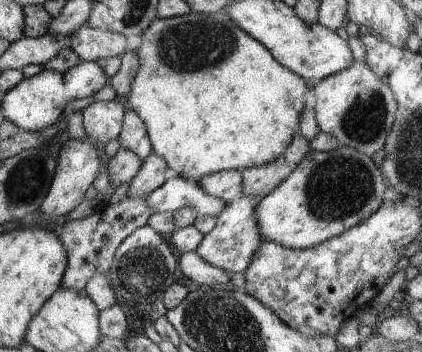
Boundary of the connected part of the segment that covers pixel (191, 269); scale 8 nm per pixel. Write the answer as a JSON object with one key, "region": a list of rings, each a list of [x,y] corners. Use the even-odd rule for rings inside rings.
{"region":[[[197,251],[185,252],[179,255],[179,272],[203,288],[217,287],[219,284],[227,284],[232,274],[211,266],[205,262]]]}

